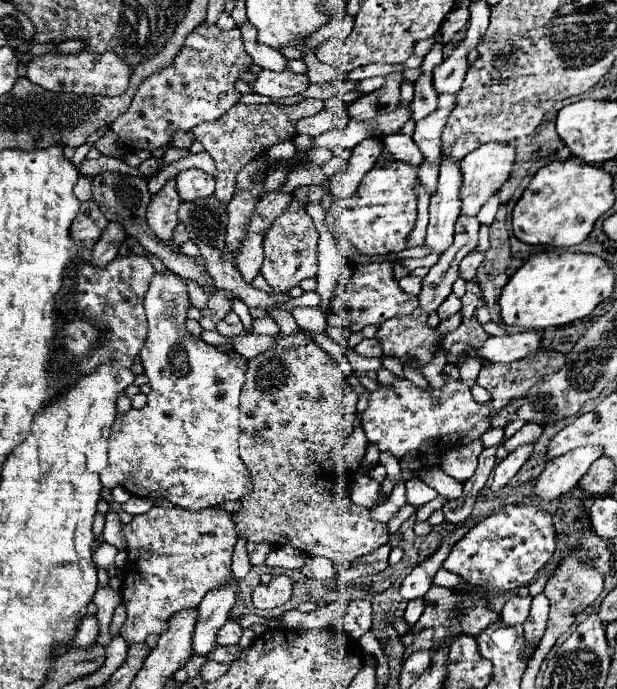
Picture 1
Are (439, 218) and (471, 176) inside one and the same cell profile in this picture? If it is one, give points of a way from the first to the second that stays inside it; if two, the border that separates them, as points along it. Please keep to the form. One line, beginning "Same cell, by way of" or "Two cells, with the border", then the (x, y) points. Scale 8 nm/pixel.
Two cells, with the border (459, 162), (461, 175), (461, 187), (459, 190), (459, 200), (461, 205), (459, 216)

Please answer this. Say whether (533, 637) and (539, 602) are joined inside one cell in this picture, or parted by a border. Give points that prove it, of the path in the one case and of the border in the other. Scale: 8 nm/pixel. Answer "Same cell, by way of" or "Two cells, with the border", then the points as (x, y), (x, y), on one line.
Same cell, by way of (536, 634)

